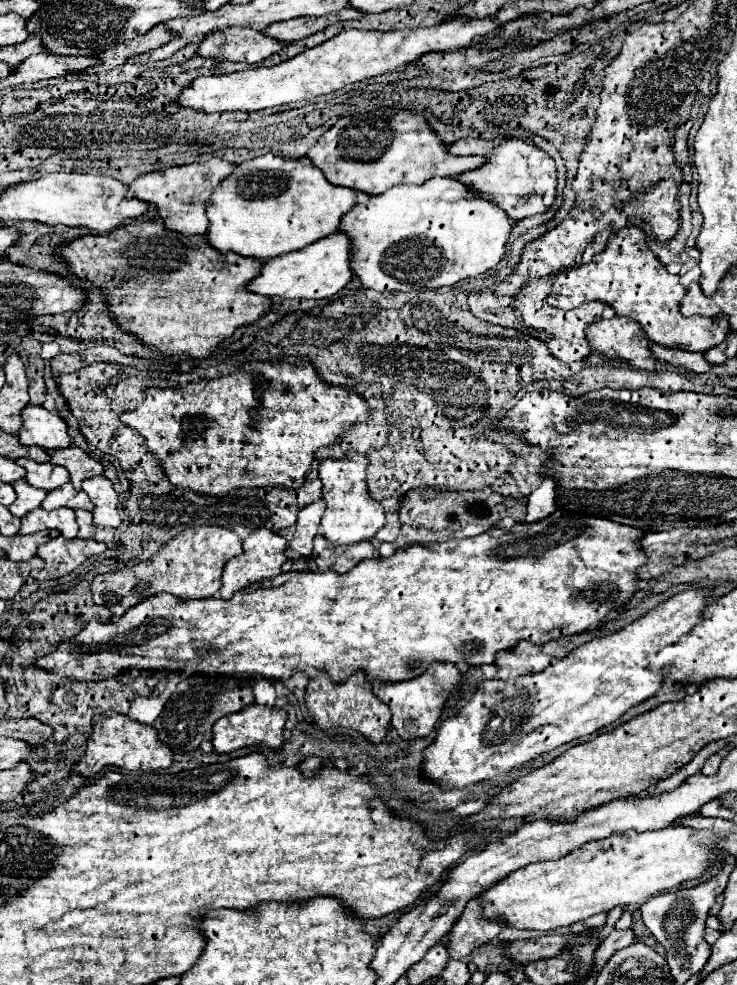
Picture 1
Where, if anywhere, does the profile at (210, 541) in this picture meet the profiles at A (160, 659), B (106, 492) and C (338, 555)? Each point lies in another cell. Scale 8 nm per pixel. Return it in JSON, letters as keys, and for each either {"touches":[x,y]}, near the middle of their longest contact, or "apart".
{"A":{"touches":[166,593]},"B":"apart","C":"apart"}

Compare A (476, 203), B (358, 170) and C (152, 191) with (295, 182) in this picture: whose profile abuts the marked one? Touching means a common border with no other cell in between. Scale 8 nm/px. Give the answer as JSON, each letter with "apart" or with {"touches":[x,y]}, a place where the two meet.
{"A":{"touches":[344,215]},"B":{"touches":[330,181]},"C":{"touches":[209,198]}}

